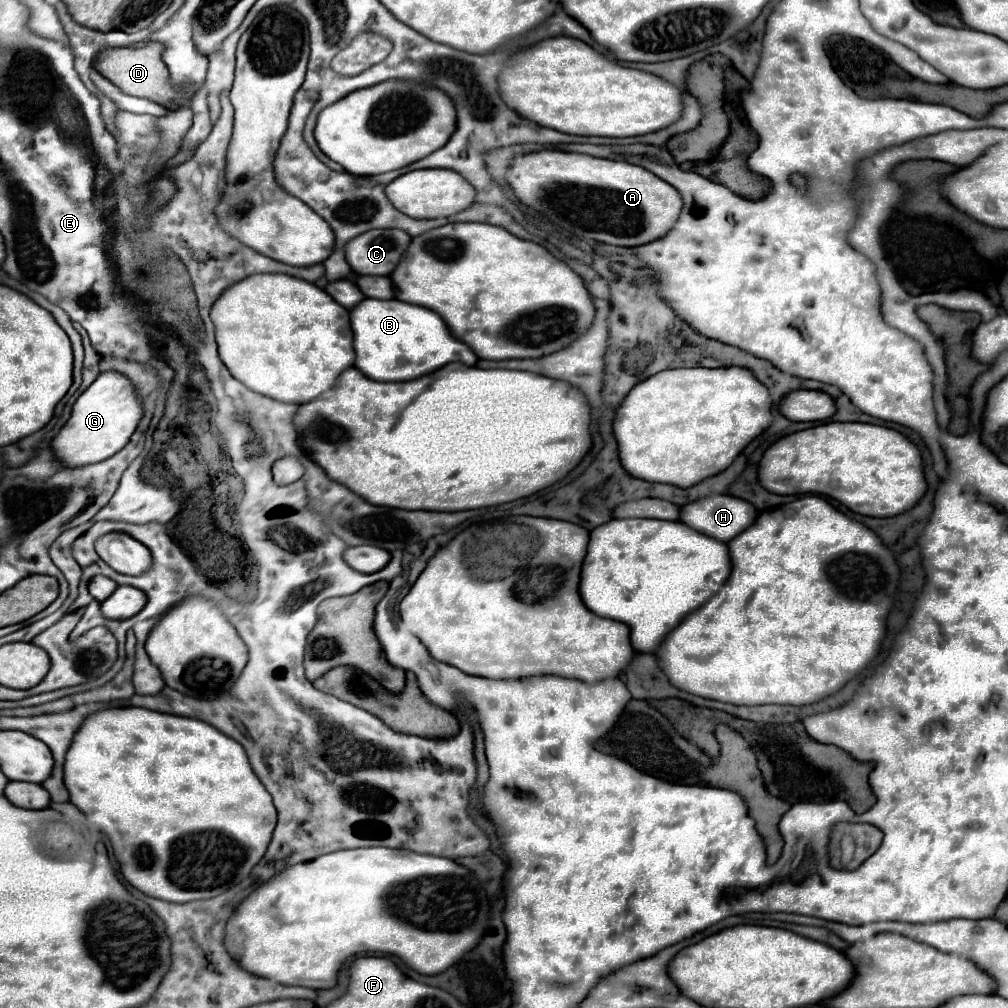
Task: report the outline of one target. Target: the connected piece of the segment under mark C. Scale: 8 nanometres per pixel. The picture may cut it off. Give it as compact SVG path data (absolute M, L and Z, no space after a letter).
M368 230L348 242L346 260L360 276L390 276L410 242L404 230Z

